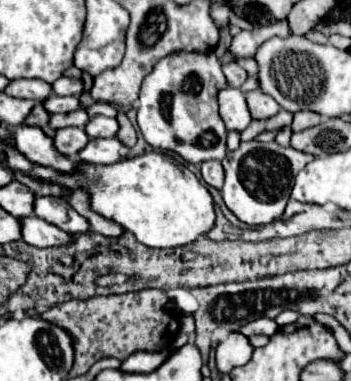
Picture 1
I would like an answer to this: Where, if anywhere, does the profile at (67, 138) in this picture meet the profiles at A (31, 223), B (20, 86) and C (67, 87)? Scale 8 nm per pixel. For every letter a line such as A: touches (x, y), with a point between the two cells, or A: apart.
A: apart
B: apart
C: apart

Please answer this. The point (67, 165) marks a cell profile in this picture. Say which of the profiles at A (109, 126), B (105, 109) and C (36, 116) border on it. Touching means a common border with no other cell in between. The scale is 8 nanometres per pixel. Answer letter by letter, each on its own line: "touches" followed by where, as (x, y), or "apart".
A: apart
B: apart
C: touches (38, 128)

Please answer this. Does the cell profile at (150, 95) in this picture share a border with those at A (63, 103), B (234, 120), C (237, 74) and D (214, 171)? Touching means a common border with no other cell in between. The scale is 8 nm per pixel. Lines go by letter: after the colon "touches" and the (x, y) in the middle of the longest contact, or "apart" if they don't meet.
A: apart
B: touches (217, 108)
C: touches (224, 74)
D: touches (209, 160)

